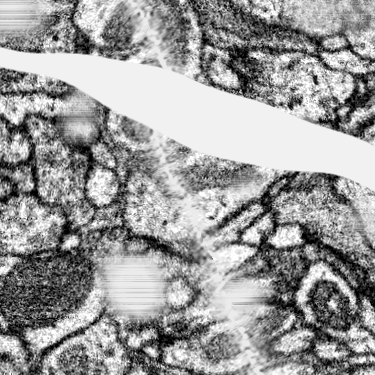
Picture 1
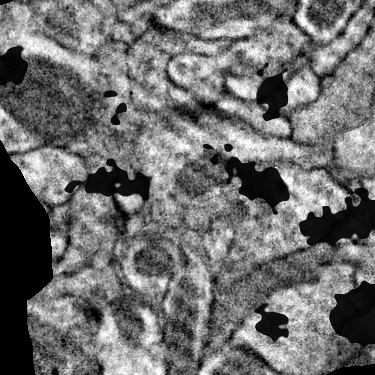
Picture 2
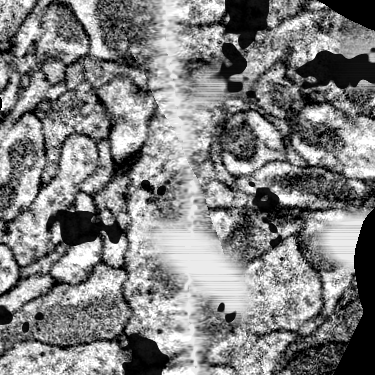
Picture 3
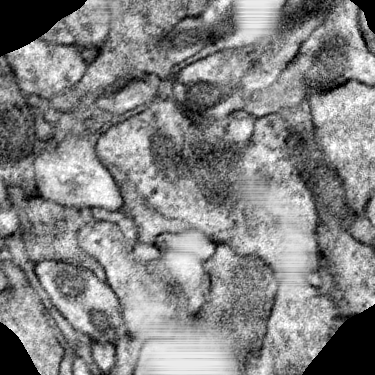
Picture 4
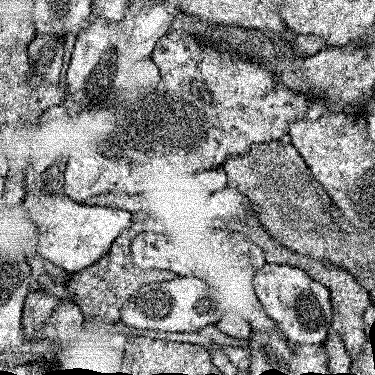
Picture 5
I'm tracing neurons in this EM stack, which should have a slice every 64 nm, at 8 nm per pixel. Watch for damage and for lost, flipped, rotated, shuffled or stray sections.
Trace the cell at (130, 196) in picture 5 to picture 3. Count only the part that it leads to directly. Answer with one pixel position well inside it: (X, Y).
(112, 198)

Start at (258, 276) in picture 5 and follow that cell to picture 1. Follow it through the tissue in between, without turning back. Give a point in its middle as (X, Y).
(330, 302)

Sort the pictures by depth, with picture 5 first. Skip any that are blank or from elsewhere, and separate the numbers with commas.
5, 4, 3, 2, 1

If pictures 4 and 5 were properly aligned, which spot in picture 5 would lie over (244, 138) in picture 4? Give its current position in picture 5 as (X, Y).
(158, 78)

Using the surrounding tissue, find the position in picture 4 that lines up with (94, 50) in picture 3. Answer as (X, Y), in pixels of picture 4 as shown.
(7, 180)

